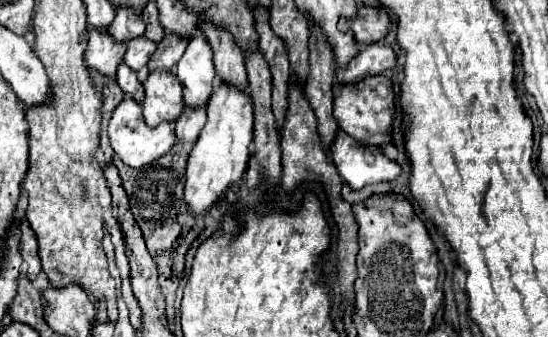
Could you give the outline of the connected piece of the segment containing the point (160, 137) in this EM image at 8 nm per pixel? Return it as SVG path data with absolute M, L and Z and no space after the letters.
M124 99L116 109L108 125L108 135L110 135L110 145L114 153L122 159L124 165L128 167L144 167L162 155L166 155L172 145L176 143L176 133L172 123L160 123L158 127L148 127L142 117L142 105L136 103L134 99Z

